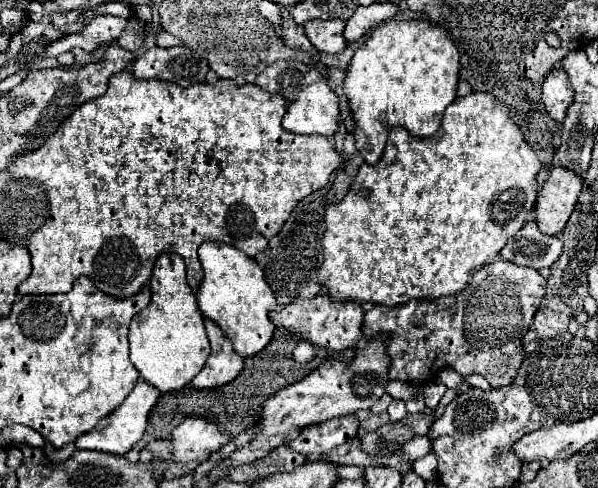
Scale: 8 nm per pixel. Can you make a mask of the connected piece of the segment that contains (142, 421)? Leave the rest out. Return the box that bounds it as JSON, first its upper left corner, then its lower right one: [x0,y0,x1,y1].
[76,379,160,455]

